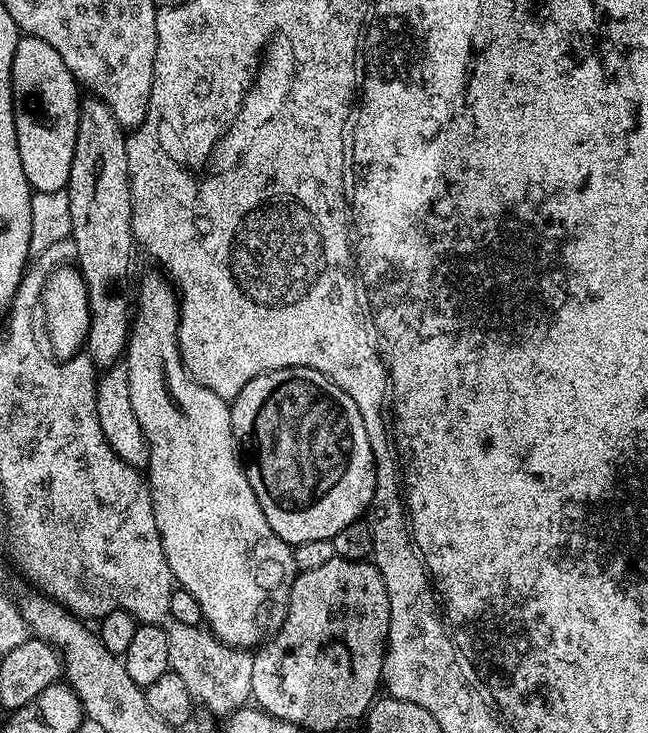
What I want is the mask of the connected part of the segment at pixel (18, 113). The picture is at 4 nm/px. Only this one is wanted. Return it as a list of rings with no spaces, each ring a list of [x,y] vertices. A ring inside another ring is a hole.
[[[21,35],[14,50],[12,63],[12,109],[16,119],[16,137],[18,154],[22,158],[22,170],[26,170],[26,178],[33,192],[63,193],[67,189],[70,162],[74,158],[74,142],[78,134],[78,110],[81,99],[77,82],[66,62],[58,58],[58,50],[54,50],[50,42],[42,42],[42,38]]]

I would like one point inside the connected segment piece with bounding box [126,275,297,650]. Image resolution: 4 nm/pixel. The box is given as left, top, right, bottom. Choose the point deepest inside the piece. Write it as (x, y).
(219, 547)

